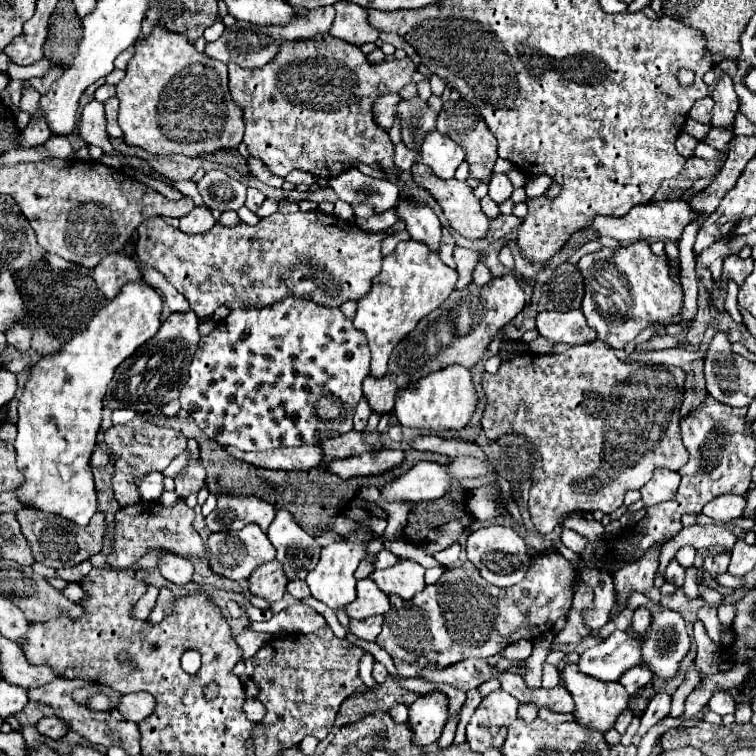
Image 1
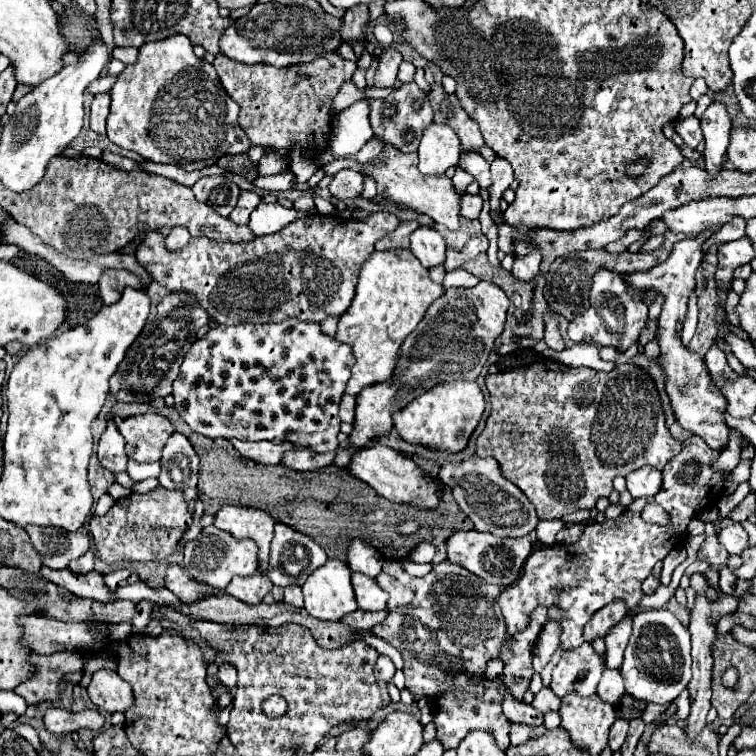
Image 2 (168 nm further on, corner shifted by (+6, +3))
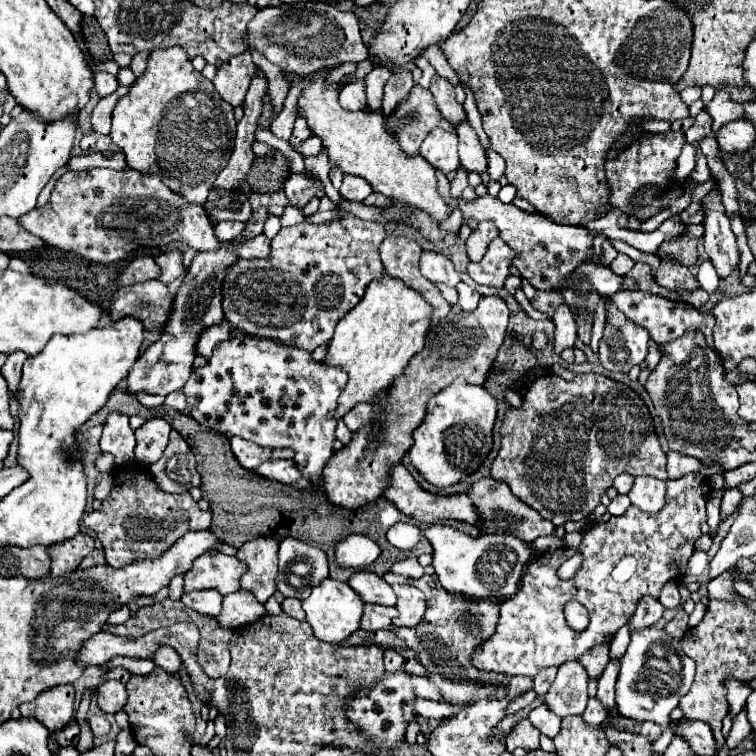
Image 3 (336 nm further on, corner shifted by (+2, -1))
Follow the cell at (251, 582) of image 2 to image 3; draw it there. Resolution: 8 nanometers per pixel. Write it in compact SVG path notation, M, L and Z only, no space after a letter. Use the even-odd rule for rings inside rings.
M238 590L224 596L222 612L218 614L218 622L228 628L242 628L250 622L256 622L266 614L266 608L262 602L254 598L254 594L246 594L246 590Z

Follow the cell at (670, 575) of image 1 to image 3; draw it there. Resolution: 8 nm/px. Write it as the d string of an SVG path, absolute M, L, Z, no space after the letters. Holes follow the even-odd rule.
M646 596L638 604L634 616L630 618L630 630L634 632L634 630L642 630L646 626L652 626L662 618L662 614L664 614L664 606L660 604L660 600Z

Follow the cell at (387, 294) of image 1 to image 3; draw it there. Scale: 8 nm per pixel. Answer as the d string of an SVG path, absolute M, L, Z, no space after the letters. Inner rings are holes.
M382 274L380 280L370 282L370 286L366 288L362 302L358 302L358 306L354 306L350 310L350 314L346 314L338 326L336 332L330 340L330 348L328 354L324 358L324 362L328 364L340 364L346 372L348 372L348 384L342 390L340 398L338 398L338 408L332 412L332 416L342 418L354 404L358 402L372 402L382 390L386 390L392 380L396 376L402 376L410 358L414 354L418 354L424 346L428 328L430 328L430 316L432 316L432 306L422 298L422 294L418 294L418 290L410 290L410 286L406 286L402 280L398 278L390 278L390 274Z

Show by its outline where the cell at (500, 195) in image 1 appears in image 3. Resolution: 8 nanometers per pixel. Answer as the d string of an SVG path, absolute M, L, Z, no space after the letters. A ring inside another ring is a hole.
M462 122L456 128L456 134L460 138L458 144L458 152L460 152L460 166L466 172L476 172L476 174L484 174L488 170L488 160L486 160L486 152L482 150L476 132L470 128L468 122Z

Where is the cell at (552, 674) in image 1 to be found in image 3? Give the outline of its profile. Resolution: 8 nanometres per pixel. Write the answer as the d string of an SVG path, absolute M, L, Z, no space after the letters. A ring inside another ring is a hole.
M540 704L538 708L534 708L534 710L530 710L528 720L530 720L542 734L546 734L546 736L550 736L550 738L554 738L554 736L558 734L558 730L560 730L560 718L558 718L554 712L546 710L546 706L542 706L542 704Z

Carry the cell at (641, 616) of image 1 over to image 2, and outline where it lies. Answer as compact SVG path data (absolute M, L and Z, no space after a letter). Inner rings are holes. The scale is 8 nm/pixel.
M626 616L604 638L604 642L606 642L606 668L620 668L624 648L626 648L628 638L630 638L630 630L632 630L632 618Z

